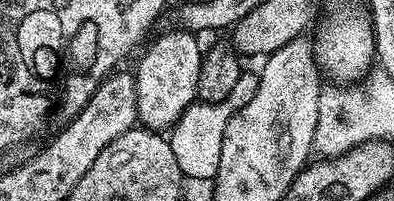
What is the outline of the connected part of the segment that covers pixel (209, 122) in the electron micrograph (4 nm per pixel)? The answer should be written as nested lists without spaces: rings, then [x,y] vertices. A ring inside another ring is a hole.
[[[244,69],[240,71],[237,83],[224,101],[201,102],[194,101],[181,114],[171,128],[168,135],[168,142],[176,157],[177,166],[180,168],[186,179],[212,181],[217,172],[217,167],[221,164],[221,147],[225,136],[225,127],[232,115],[245,108],[249,101],[253,100],[254,93],[260,83],[258,71],[254,69]]]

